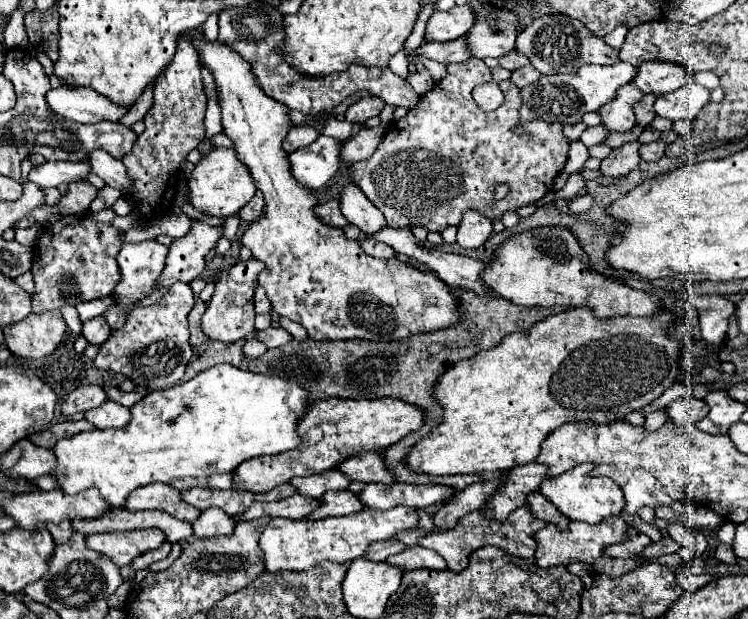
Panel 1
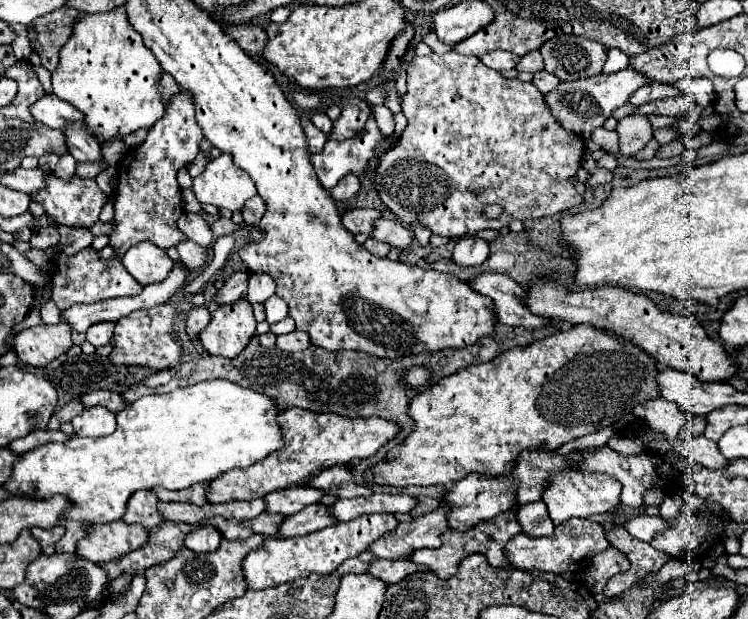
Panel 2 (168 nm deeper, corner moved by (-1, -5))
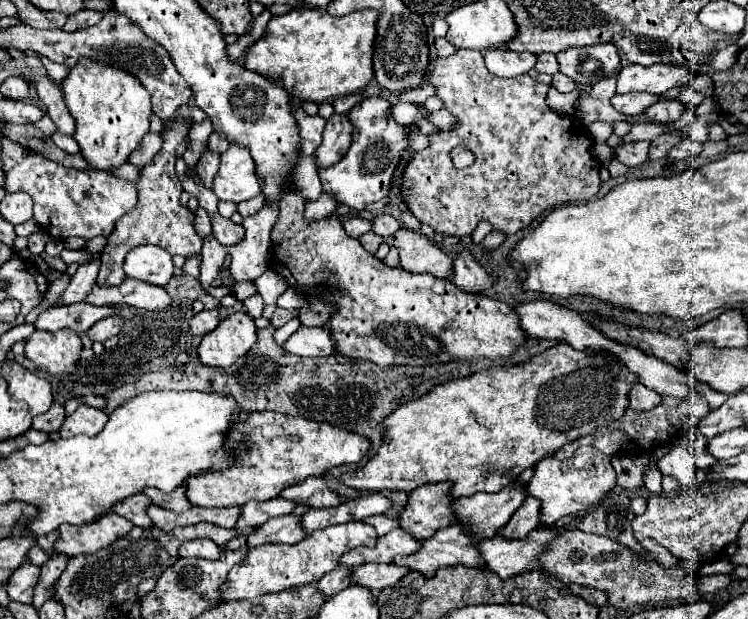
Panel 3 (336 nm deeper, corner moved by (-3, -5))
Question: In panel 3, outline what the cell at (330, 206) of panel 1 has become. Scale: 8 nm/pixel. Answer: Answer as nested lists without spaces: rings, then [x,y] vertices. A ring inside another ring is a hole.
[[[385,212],[375,214],[371,224],[373,224],[373,232],[383,236],[385,240],[393,238],[393,232],[397,232],[401,228],[401,224],[397,224],[397,218],[393,218],[391,214],[385,214]]]

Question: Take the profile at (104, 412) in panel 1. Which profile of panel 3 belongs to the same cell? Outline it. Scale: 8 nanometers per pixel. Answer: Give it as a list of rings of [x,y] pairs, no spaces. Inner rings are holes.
[[[83,404],[73,414],[67,416],[59,434],[61,434],[61,438],[71,438],[71,436],[79,436],[79,434],[97,436],[105,428],[107,420],[109,420],[109,416],[103,410]]]

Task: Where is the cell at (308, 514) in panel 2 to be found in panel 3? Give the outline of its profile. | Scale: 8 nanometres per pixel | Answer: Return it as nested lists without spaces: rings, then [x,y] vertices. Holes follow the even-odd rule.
[[[287,514],[287,516],[277,516],[269,522],[265,522],[263,526],[259,526],[249,536],[237,536],[235,540],[229,542],[229,548],[241,548],[241,546],[253,548],[253,546],[261,546],[261,544],[267,544],[267,542],[297,544],[305,536],[307,536],[307,532],[301,524],[301,516]]]

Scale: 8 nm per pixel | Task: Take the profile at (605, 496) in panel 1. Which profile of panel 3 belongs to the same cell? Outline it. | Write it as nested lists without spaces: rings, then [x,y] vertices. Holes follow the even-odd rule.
[[[581,446],[569,460],[555,460],[553,456],[539,460],[535,464],[535,474],[527,484],[527,494],[541,500],[543,506],[539,518],[549,526],[567,514],[581,514],[595,508],[615,484],[617,474],[611,466],[611,458],[593,446]]]

